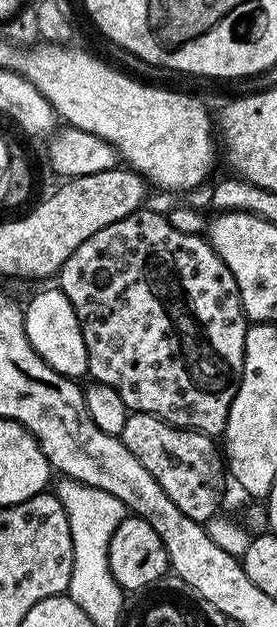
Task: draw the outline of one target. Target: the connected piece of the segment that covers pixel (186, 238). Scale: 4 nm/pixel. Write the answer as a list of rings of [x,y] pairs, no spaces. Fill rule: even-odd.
[[[146,210],[134,211],[128,217],[100,229],[100,233],[88,237],[88,241],[84,241],[84,245],[80,245],[80,249],[76,249],[68,261],[64,261],[62,270],[56,276],[56,283],[68,297],[72,309],[76,309],[80,333],[84,333],[84,345],[88,349],[88,375],[93,382],[116,389],[116,393],[120,393],[120,401],[124,401],[131,412],[143,411],[160,417],[173,427],[185,427],[188,431],[199,431],[201,435],[218,437],[226,430],[228,409],[232,409],[232,401],[236,397],[244,369],[244,341],[248,320],[240,301],[240,289],[236,285],[236,277],[232,277],[232,269],[220,261],[220,257],[201,234],[184,233],[173,227],[165,214],[157,215],[154,211]]]

